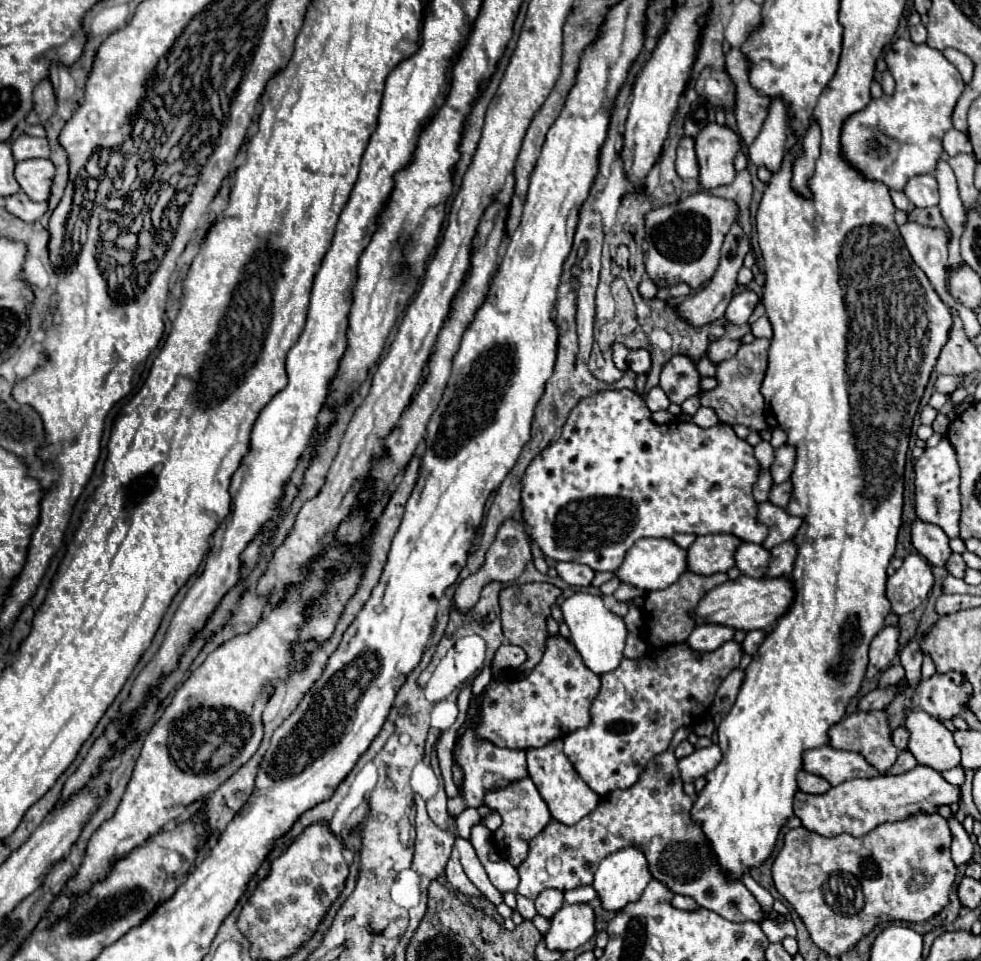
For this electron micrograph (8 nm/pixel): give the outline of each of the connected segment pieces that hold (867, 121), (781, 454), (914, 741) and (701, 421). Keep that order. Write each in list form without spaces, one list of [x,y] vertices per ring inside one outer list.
[[[896,39],[890,51],[886,52],[885,62],[896,81],[894,93],[890,97],[882,95],[880,99],[872,99],[864,111],[858,111],[846,119],[842,127],[842,149],[846,159],[868,179],[878,179],[886,183],[888,189],[904,189],[910,177],[932,173],[936,169],[944,153],[942,137],[952,129],[952,113],[958,97],[964,91],[964,81],[942,51],[934,51],[928,45],[918,45],[912,39]]]
[[[782,445],[776,449],[776,459],[770,467],[770,475],[774,477],[774,483],[784,483],[790,479],[794,471],[794,461],[796,461],[796,449],[792,445]]]
[[[908,711],[906,729],[910,731],[908,751],[920,765],[936,771],[948,771],[960,765],[960,751],[954,735],[924,711]]]
[[[700,407],[698,411],[696,411],[696,415],[692,417],[692,421],[696,423],[696,425],[700,425],[700,427],[712,427],[712,425],[718,425],[720,423],[720,419],[718,419],[718,415],[716,415],[716,411],[714,409],[710,409],[710,407]]]

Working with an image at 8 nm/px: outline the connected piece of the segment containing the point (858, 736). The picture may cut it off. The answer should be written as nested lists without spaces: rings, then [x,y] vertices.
[[[884,709],[882,711],[856,711],[856,713],[844,717],[838,725],[834,725],[828,735],[830,735],[830,745],[834,749],[862,753],[866,757],[866,761],[872,763],[878,771],[890,769],[898,757],[898,749],[892,743],[892,731],[890,731],[888,715]]]

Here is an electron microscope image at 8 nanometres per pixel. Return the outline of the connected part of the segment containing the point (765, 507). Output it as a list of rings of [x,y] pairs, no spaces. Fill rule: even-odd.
[[[760,503],[758,509],[758,521],[768,525],[770,533],[762,547],[772,549],[774,545],[780,545],[788,539],[792,539],[798,533],[798,527],[802,525],[802,519],[796,515],[790,515],[784,507],[774,507],[772,503]]]

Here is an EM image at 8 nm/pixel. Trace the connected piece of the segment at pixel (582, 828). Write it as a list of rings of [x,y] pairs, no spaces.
[[[680,727],[668,753],[656,755],[640,779],[628,789],[616,789],[602,797],[598,807],[586,815],[578,825],[562,825],[552,819],[532,841],[530,853],[518,867],[520,885],[516,893],[536,899],[544,889],[570,891],[582,885],[592,885],[594,871],[598,869],[598,853],[614,853],[624,847],[638,847],[652,865],[652,877],[666,883],[674,893],[692,897],[700,907],[722,915],[734,923],[762,923],[764,913],[754,895],[744,887],[742,881],[718,879],[720,867],[706,843],[702,829],[690,821],[692,799],[682,791],[682,779],[674,749],[688,737],[692,729]]]

